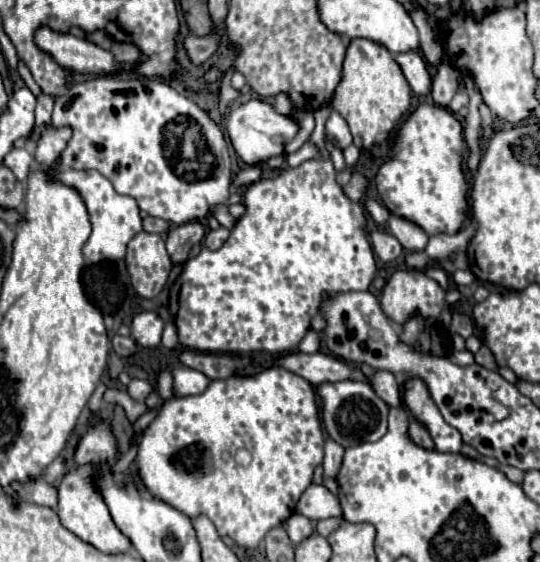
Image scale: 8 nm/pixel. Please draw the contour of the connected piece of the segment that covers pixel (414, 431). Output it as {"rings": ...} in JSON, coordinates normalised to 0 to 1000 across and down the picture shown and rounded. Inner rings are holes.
{"rings":[[[772,746],[761,749],[761,756],[757,756],[757,774],[761,774],[761,781],[765,781],[769,788],[776,788],[776,792],[783,792],[783,795],[802,795],[802,781],[798,781],[791,760],[787,760],[780,749],[772,749]]]}

